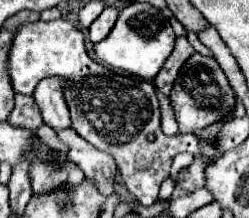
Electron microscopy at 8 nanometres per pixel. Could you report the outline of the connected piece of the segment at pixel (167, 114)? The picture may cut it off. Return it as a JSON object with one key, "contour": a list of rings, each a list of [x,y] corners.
{"contour":[[[157,89],[157,99],[159,99],[159,105],[161,105],[161,125],[163,125],[163,131],[165,131],[165,135],[175,135],[177,133],[177,121],[175,121],[175,113],[173,113],[171,101],[159,89]]]}

